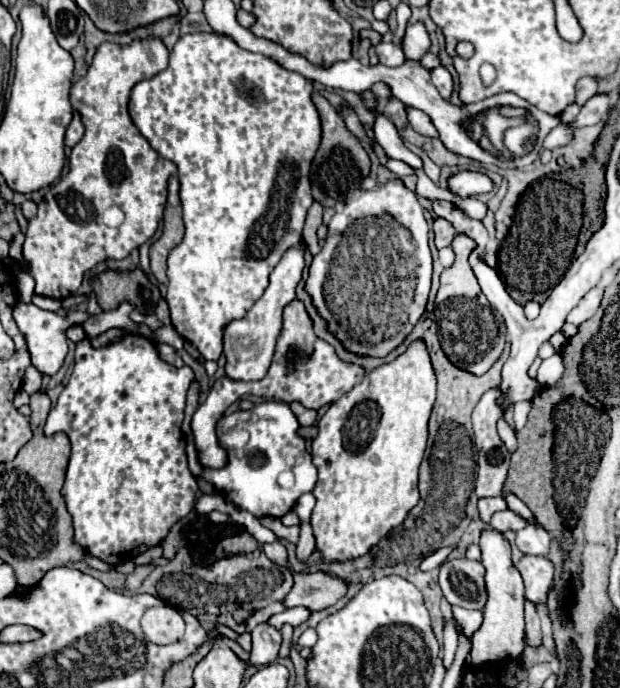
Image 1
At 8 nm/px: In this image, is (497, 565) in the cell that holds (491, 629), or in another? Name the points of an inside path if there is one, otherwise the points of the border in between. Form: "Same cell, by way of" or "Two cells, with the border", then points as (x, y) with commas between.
Same cell, by way of (502, 600)

